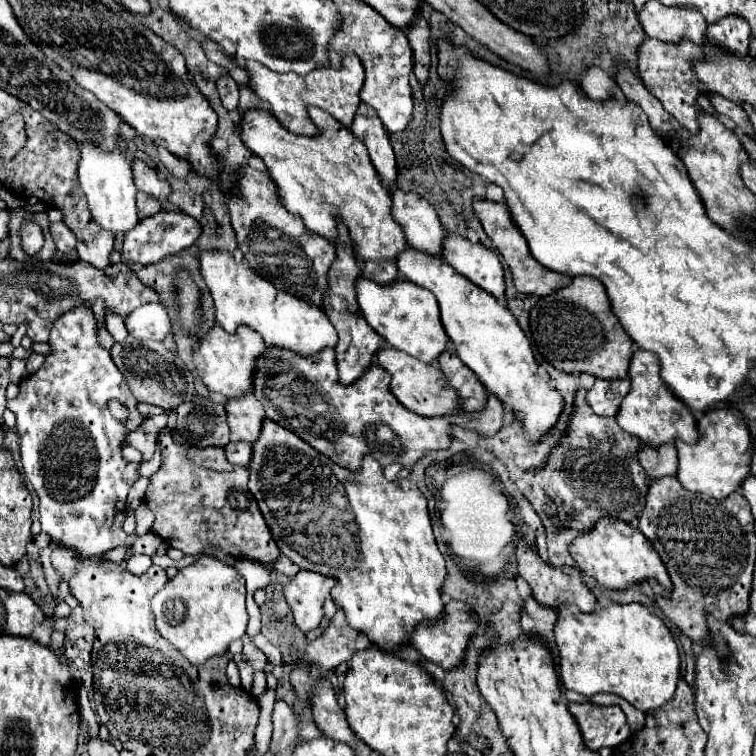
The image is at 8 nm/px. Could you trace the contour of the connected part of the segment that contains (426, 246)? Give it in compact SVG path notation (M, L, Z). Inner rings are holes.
M392 191L392 215L402 225L408 245L434 257L442 257L446 231L442 229L434 207L416 193Z

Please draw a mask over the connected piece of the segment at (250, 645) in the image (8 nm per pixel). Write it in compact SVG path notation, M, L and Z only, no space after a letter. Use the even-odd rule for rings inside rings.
M246 634L241 637L241 640L244 645L242 653L245 654L250 665L255 670L263 672L267 664L267 658L265 654L256 647L256 645Z

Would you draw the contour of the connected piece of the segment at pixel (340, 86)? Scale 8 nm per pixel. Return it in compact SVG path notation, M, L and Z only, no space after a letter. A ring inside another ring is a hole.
M346 53L342 69L316 69L310 71L308 75L300 77L294 73L286 73L286 75L278 75L274 71L270 71L268 67L262 67L260 63L254 61L246 61L246 71L250 75L250 87L254 89L254 93L260 99L266 99L272 105L272 115L292 133L300 133L300 135L318 135L318 127L314 125L314 121L308 115L308 105L320 107L326 113L330 113L334 119L338 119L344 127L350 127L354 121L354 113L360 105L360 89L364 83L364 67L362 61L354 55L354 53Z

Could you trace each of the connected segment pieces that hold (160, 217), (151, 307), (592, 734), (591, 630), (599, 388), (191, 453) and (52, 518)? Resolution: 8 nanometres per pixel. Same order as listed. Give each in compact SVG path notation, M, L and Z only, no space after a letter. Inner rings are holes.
M160 211L154 217L142 219L132 231L128 231L124 235L122 261L124 263L138 263L138 265L158 263L170 255L176 255L176 253L188 249L190 245L194 245L198 241L200 235L202 235L202 225L194 217L190 217L182 211Z
M146 303L126 317L126 329L136 339L164 341L172 333L168 311L160 303Z
M570 703L570 713L574 715L584 745L590 751L598 751L602 747L618 747L618 743L630 737L630 729L626 723L626 715L620 707L604 707L594 703Z
M566 605L558 611L554 635L566 689L586 697L614 693L644 713L674 697L680 679L680 653L666 623L644 605L610 605L596 613L582 613L578 607Z
M596 379L594 387L588 391L588 403L596 415L616 417L622 399L630 393L630 379Z
M164 429L158 435L162 467L152 475L146 499L156 515L152 531L174 549L196 555L204 547L228 549L234 557L260 563L274 561L280 551L266 527L254 495L248 493L248 469L230 465L222 447L196 449Z
M76 307L64 313L62 319L52 325L48 343L52 347L52 355L46 357L44 365L34 375L28 375L20 381L18 397L8 401L6 407L16 415L22 467L40 499L38 519L42 531L54 545L62 545L74 551L74 555L78 557L100 557L114 547L126 545L128 535L122 529L126 519L126 495L130 487L140 479L140 463L132 463L122 455L122 439L130 431L136 431L136 427L144 423L144 417L138 413L138 401L134 399L126 379L114 365L110 353L98 345L96 319L90 309ZM108 399L120 399L128 407L130 415L126 425L110 415L106 405Z

